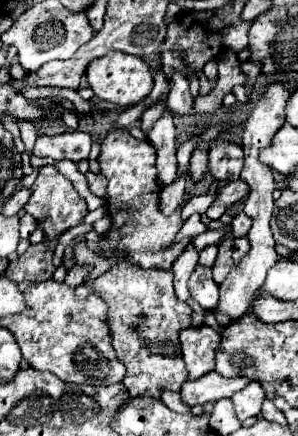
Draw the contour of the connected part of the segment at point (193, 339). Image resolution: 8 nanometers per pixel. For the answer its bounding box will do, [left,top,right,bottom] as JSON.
[180,324,220,380]

